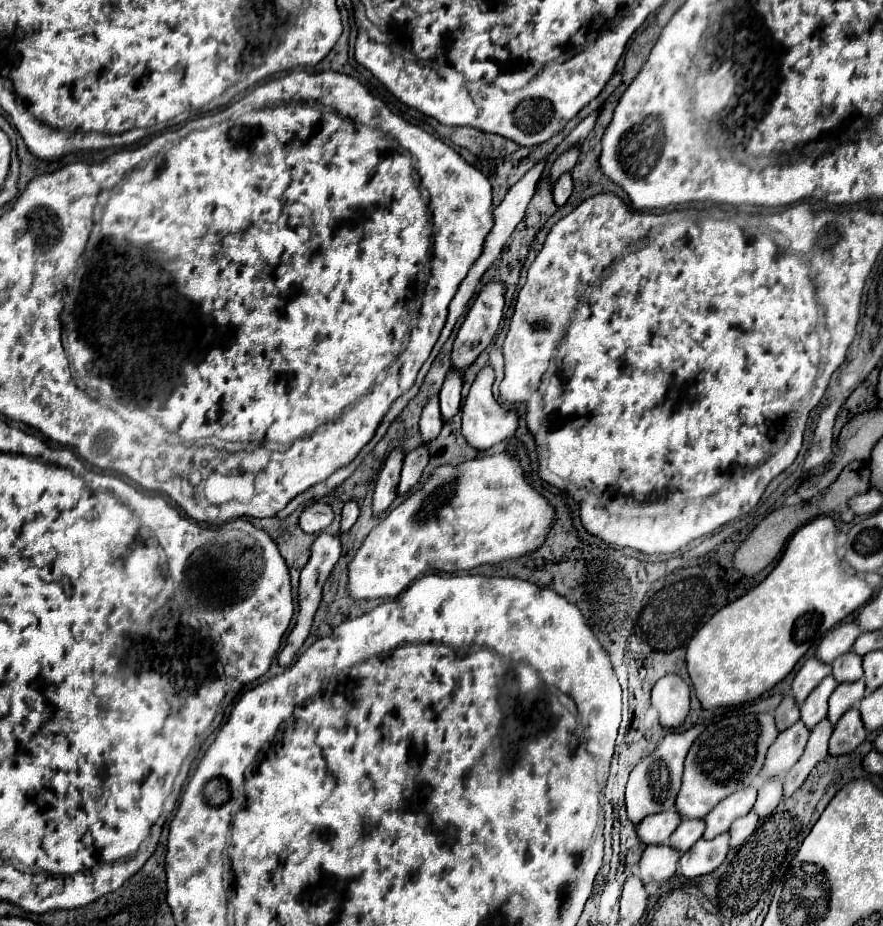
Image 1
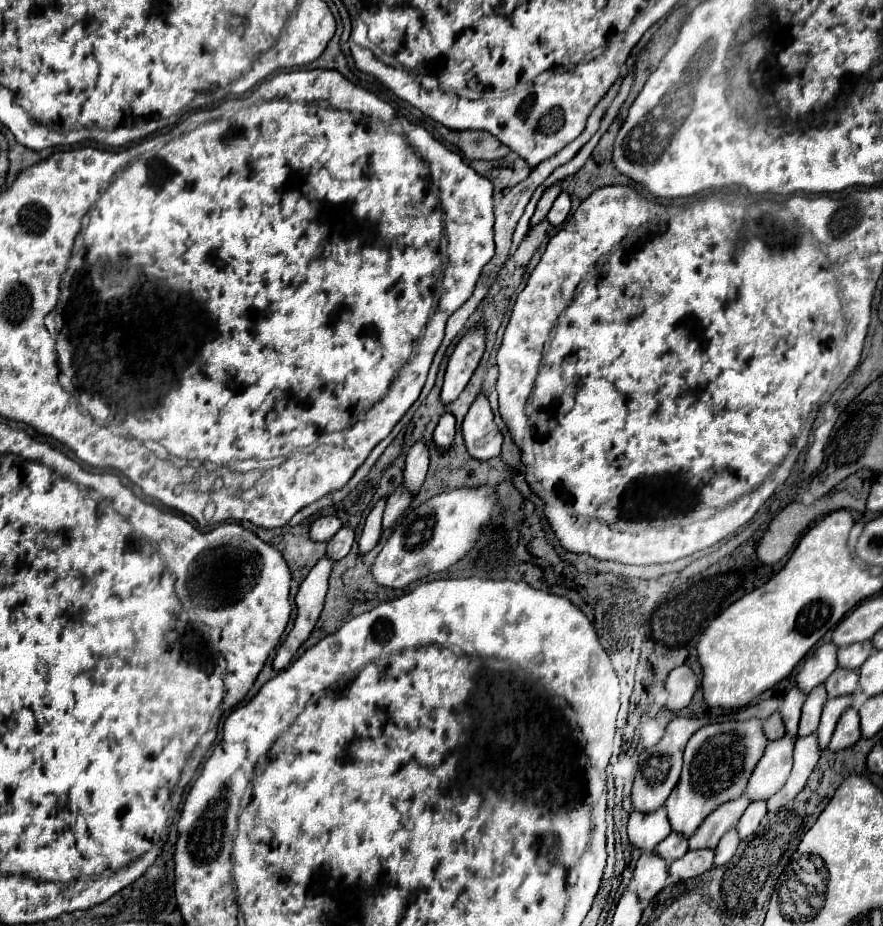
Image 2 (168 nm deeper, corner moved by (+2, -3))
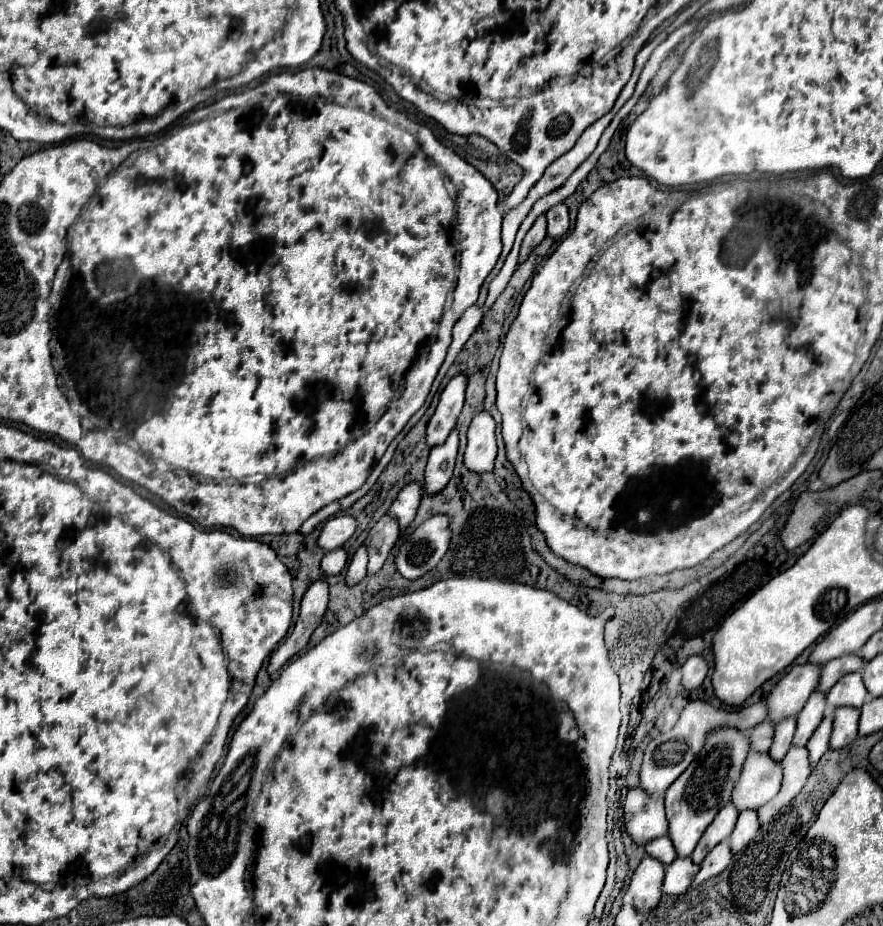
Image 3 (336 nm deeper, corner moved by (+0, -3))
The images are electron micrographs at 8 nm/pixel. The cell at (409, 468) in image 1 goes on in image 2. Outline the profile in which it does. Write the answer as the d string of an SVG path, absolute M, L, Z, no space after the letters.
M401 484L389 498L387 498L387 508L383 514L383 528L389 528L397 522L397 518L409 508L413 500L413 494L409 492L409 488L405 484Z

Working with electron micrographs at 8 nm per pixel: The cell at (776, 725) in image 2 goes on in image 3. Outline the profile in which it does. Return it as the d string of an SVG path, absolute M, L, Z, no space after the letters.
M761 722L759 726L755 726L749 732L749 742L751 742L751 750L755 752L769 752L771 744L773 744L773 724L771 722Z

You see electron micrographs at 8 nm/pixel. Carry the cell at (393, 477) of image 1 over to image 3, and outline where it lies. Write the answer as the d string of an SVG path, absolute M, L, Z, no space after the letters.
M361 546L361 548L355 552L355 556L353 556L353 560L351 560L349 568L347 568L345 582L347 582L347 586L355 586L355 584L361 582L365 576L367 576L367 550L365 550L365 546Z

